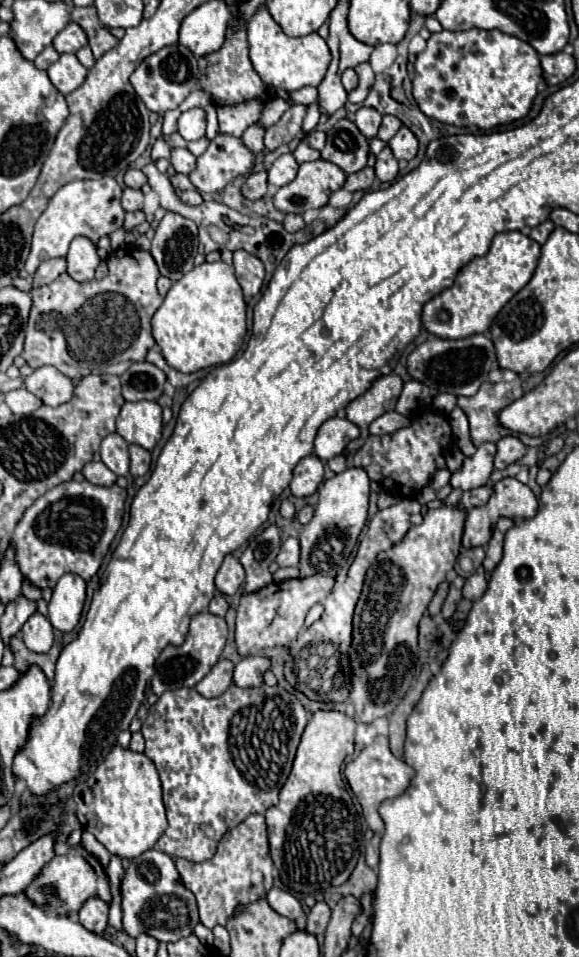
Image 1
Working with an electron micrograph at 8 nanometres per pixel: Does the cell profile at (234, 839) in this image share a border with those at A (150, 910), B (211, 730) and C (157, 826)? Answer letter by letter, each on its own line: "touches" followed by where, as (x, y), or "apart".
A: touches (188, 889)
B: touches (219, 841)
C: apart

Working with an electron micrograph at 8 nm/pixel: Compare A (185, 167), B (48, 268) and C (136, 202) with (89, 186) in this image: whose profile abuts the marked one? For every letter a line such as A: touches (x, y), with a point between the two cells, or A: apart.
A: apart
B: touches (46, 260)
C: touches (120, 200)

